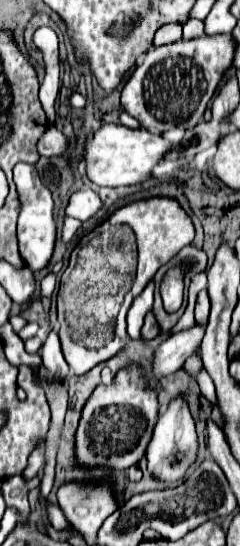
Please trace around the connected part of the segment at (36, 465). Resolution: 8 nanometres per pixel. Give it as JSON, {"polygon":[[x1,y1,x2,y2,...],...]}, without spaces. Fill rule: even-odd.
{"polygon":[[38,448,36,454,32,452,32,456,28,458,28,468,24,468,22,476,24,476,24,480,28,480,34,474,40,474,40,470,42,470,42,448]]}

